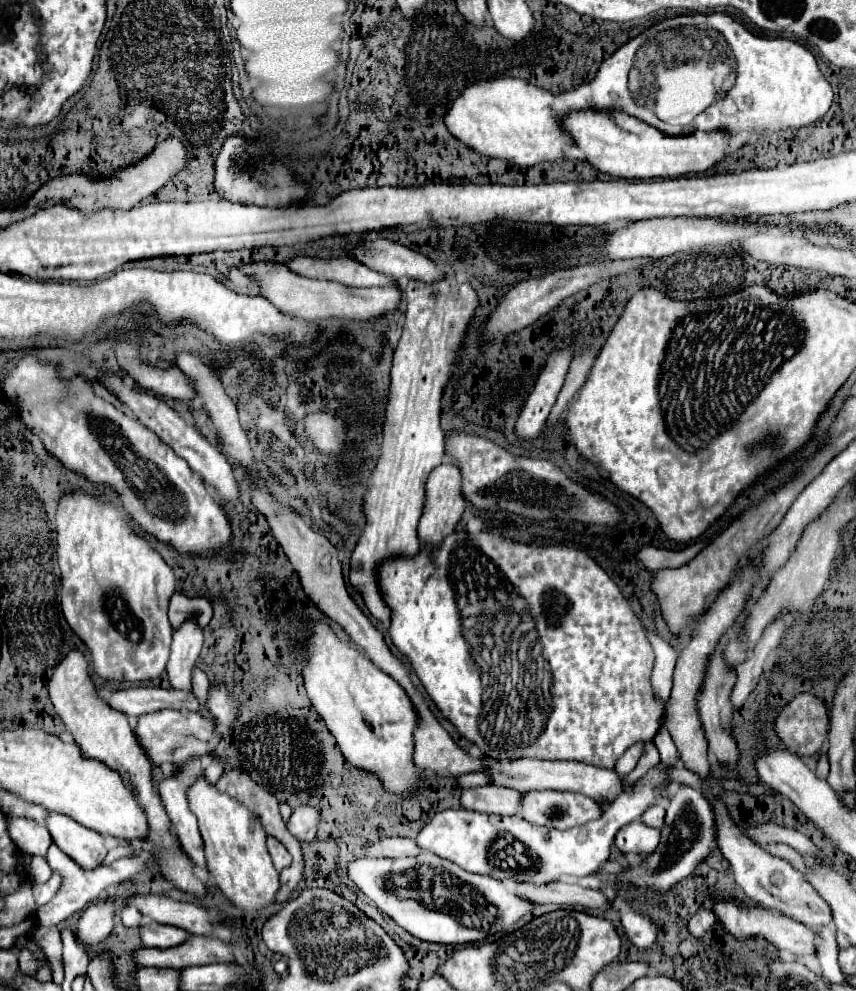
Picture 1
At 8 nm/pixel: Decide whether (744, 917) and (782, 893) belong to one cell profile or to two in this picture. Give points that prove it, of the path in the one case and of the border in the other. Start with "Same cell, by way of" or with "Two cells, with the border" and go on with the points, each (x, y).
Two cells, with the border (752, 905), (761, 905), (761, 907), (792, 917), (794, 920), (798, 920), (798, 922), (801, 922), (802, 924), (805, 924), (806, 926), (815, 929)

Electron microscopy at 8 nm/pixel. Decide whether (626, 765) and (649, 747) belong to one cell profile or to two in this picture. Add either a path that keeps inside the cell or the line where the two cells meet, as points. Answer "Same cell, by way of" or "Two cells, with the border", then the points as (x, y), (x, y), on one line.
Two cells, with the border (624, 777), (630, 774), (637, 766), (638, 761), (640, 760), (642, 753), (644, 752), (645, 743)

